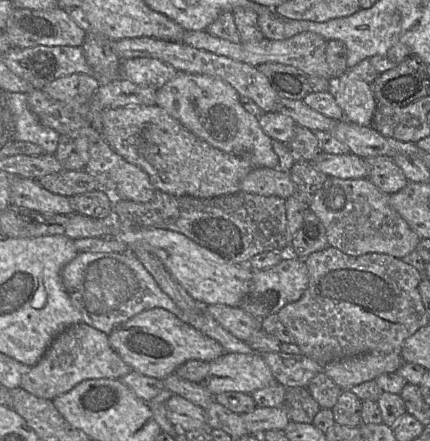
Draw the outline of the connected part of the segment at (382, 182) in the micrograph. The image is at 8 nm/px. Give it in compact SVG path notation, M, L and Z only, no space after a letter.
M381 155L364 159L370 168L368 179L382 192L392 194L408 184L408 179L396 165L393 157Z

